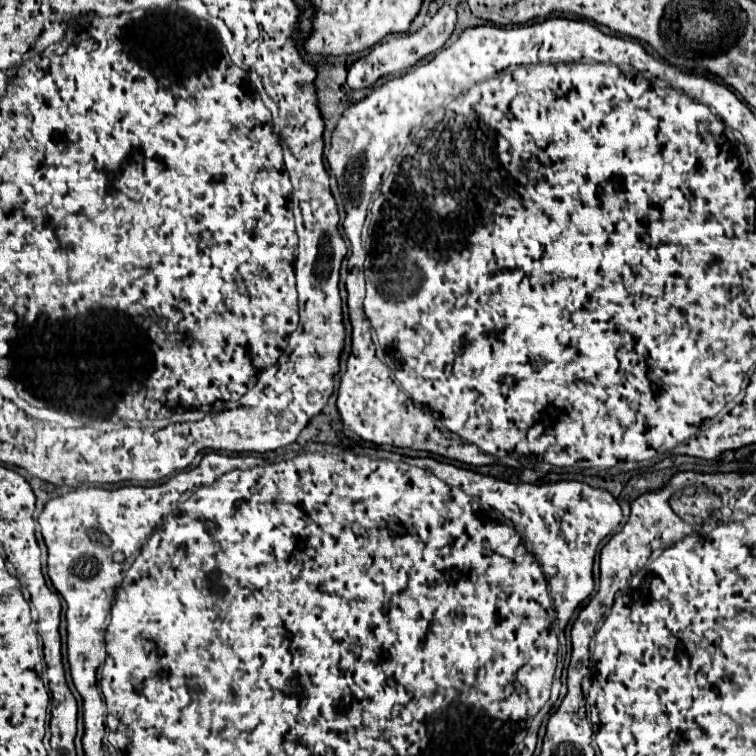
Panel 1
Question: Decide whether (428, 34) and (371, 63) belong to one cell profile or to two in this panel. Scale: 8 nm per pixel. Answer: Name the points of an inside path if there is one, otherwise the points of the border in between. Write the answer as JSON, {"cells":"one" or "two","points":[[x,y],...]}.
{"cells":"one","points":[[397,49]]}

